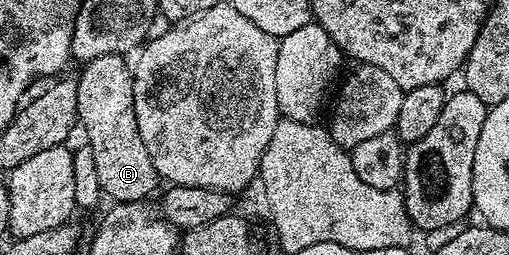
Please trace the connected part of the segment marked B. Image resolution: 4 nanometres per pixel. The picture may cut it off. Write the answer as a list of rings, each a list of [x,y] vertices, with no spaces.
[[[124,54],[101,55],[98,59],[86,62],[81,77],[77,79],[77,113],[81,129],[87,135],[87,145],[95,158],[95,171],[98,172],[102,192],[114,202],[135,202],[149,199],[161,184],[161,178],[150,152],[138,129],[136,105],[134,103],[134,77],[128,58]]]

